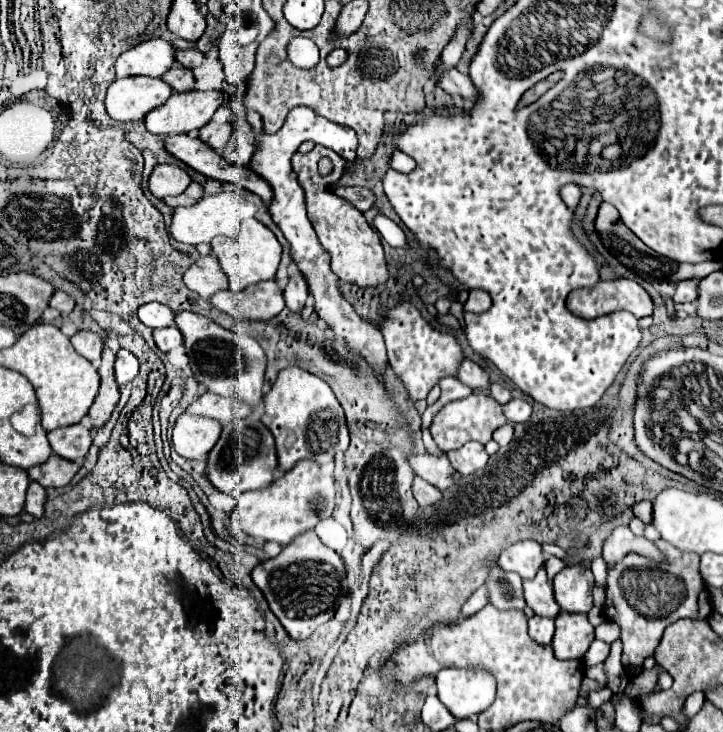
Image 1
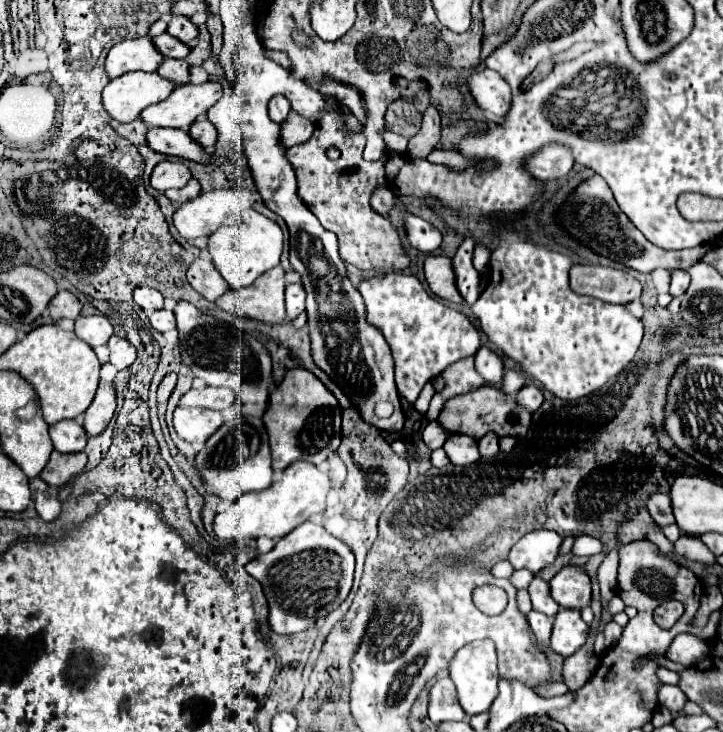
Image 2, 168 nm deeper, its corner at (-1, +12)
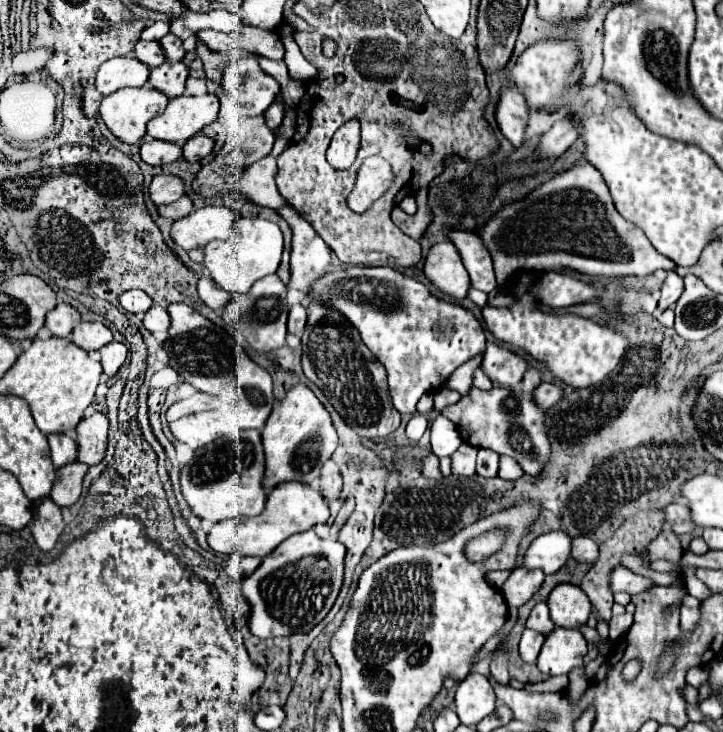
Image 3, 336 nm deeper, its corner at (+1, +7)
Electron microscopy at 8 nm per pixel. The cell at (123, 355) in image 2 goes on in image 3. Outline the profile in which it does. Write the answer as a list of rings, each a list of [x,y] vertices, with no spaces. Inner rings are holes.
[[[112,341],[108,345],[104,345],[100,351],[100,363],[102,363],[102,369],[108,377],[116,375],[116,371],[122,367],[122,363],[126,361],[126,355],[128,355],[128,349],[124,347],[124,343],[118,343],[118,341]]]

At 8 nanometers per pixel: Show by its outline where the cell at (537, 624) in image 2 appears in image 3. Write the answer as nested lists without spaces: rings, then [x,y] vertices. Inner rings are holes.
[[[524,629],[522,639],[520,639],[520,657],[526,663],[536,663],[536,657],[540,653],[540,647],[544,643],[544,635],[536,633],[532,629]]]

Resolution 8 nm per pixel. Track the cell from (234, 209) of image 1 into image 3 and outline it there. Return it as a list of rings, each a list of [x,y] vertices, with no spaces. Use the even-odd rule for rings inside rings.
[[[206,205],[184,219],[174,221],[172,239],[184,251],[206,247],[214,239],[230,237],[236,213],[224,205]]]

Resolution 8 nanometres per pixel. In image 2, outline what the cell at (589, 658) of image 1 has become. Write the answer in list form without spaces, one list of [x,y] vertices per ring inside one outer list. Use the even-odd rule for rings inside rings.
[[[612,620],[612,622],[608,622],[606,624],[606,628],[604,628],[604,644],[606,644],[606,648],[610,648],[610,646],[614,646],[616,644],[616,640],[620,638],[620,634],[622,634],[622,628]]]

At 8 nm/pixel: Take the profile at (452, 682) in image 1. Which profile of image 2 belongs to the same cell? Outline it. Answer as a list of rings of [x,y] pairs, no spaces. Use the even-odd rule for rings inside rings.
[[[476,640],[464,648],[460,648],[456,652],[456,656],[452,658],[448,672],[450,672],[450,680],[456,686],[458,692],[458,702],[464,708],[464,712],[468,716],[486,712],[492,706],[492,700],[498,696],[498,668],[496,668],[496,644],[492,640]]]

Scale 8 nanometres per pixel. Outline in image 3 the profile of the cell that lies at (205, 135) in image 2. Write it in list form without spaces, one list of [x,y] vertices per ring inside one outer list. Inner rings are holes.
[[[200,133],[198,137],[192,137],[190,141],[186,141],[186,145],[182,147],[182,157],[190,163],[200,161],[206,155],[210,155],[212,147],[214,147],[214,141],[210,137],[206,137],[204,133]]]

